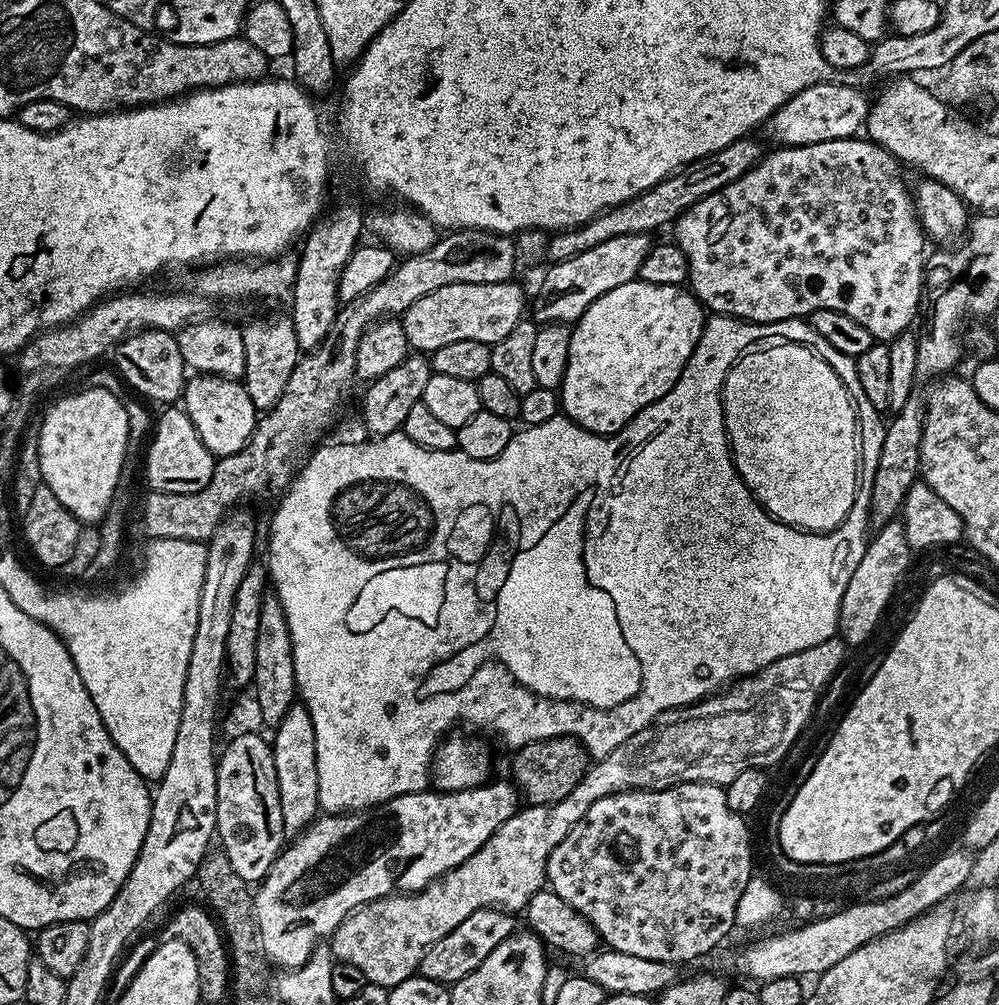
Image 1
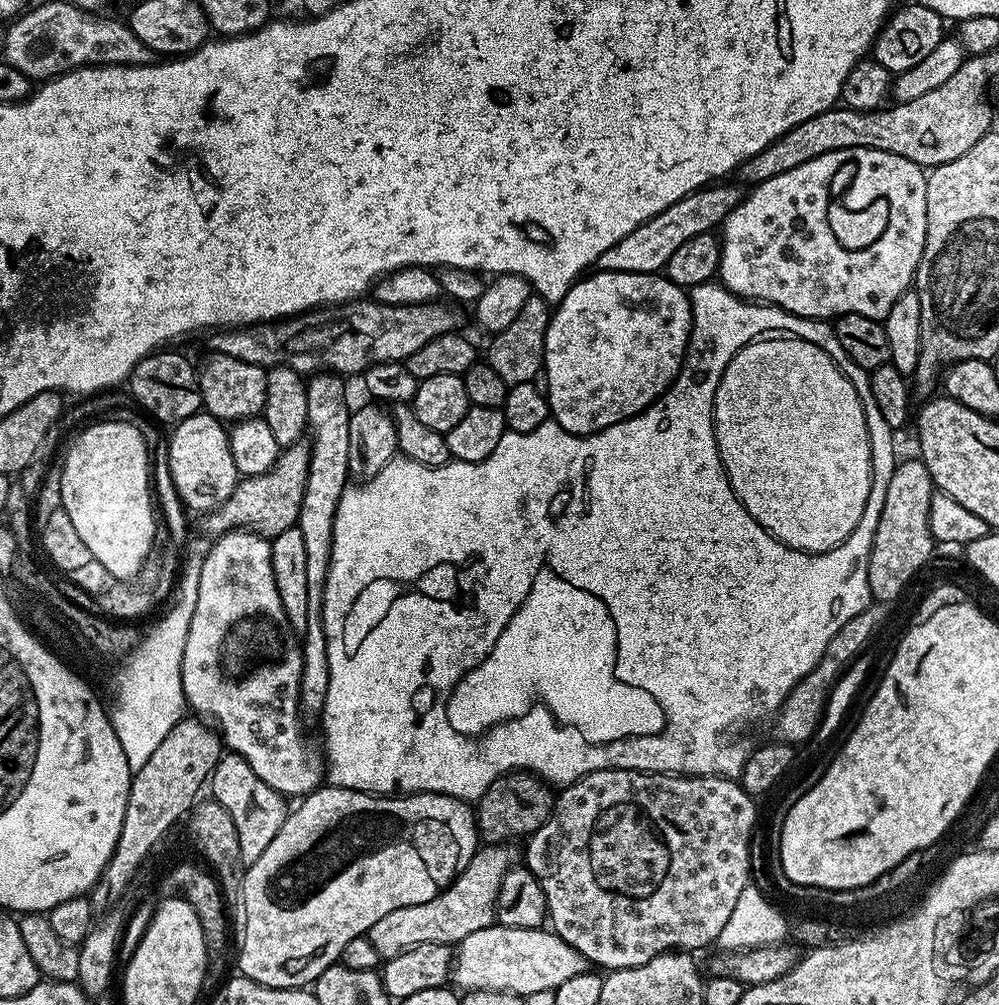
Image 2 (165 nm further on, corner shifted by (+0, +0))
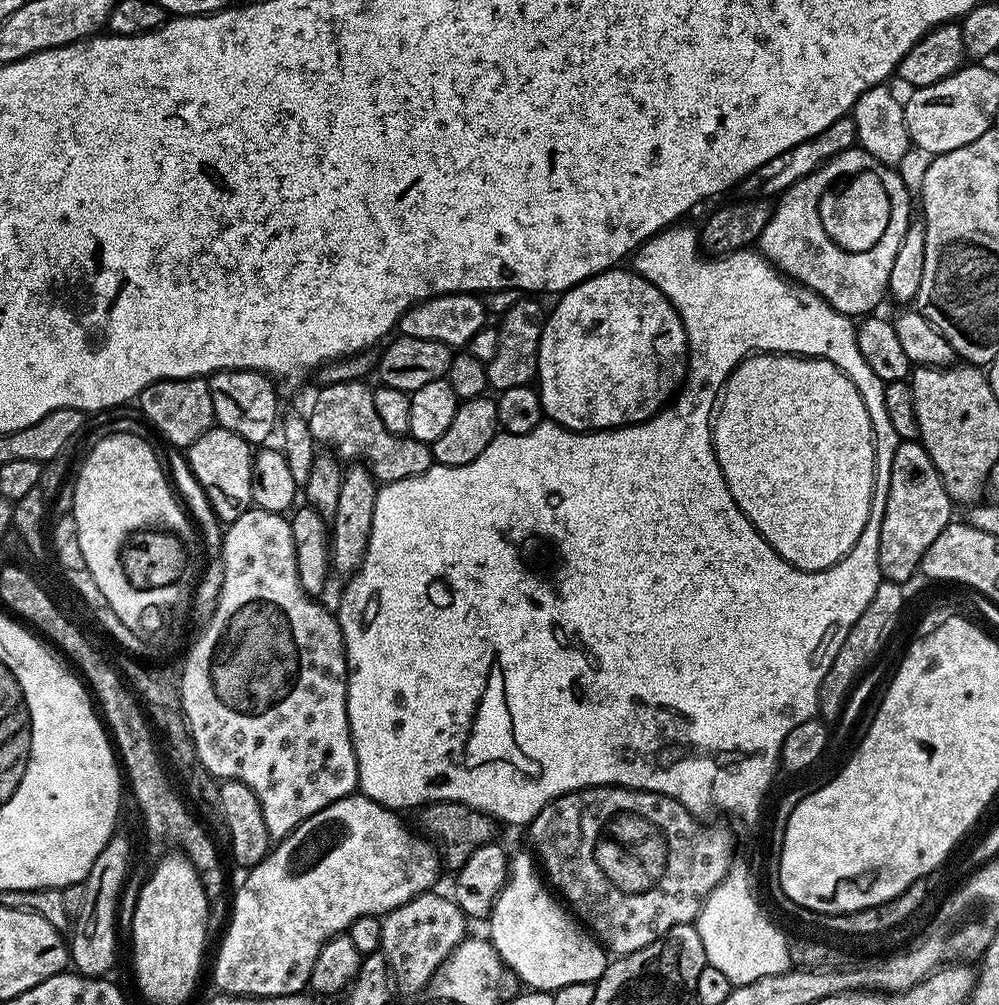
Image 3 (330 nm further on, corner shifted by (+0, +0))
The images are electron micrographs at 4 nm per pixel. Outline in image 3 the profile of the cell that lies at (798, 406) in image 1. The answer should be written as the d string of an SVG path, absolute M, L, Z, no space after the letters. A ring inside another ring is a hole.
M761 352L745 356L742 363L731 372L728 381L724 384L723 393L718 401L718 411L714 416L712 426L712 445L716 451L718 458L718 466L722 470L722 474L726 478L726 486L730 490L730 494L734 498L736 505L744 511L746 518L755 528L760 531L761 538L766 541L770 547L777 552L786 562L790 562L798 570L806 570L807 572L821 572L830 566L837 564L848 551L854 546L854 542L858 542L858 534L862 534L862 526L866 526L866 522L870 518L870 502L872 501L872 491L874 490L874 434L872 433L872 423L870 422L870 414L866 414L866 402L862 402L862 394L858 394L858 390L854 386L854 382L850 382L850 378L842 370L838 370L838 366L834 366L828 360L817 360L814 356L790 356L778 352Z

